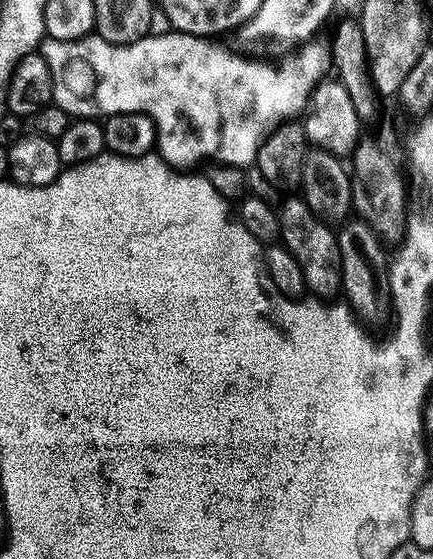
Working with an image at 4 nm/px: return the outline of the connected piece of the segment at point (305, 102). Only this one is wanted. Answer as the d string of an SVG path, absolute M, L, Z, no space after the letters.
M161 33L158 35L148 35L132 45L110 45L105 39L97 35L88 35L76 41L62 41L47 37L41 46L41 52L45 63L49 65L49 75L51 76L51 99L53 104L61 107L72 119L106 119L112 117L114 113L144 113L155 124L155 139L157 142L158 156L162 157L168 165L180 170L191 171L202 161L211 160L211 163L218 163L220 166L240 166L251 167L255 165L255 157L259 153L259 148L265 143L265 139L270 136L280 125L290 122L299 112L308 108L312 100L316 86L324 80L323 72L329 69L329 49L326 44L315 45L304 44L303 49L296 57L291 57L284 63L283 69L274 69L267 61L250 61L247 57L242 57L239 53L234 53L231 49L226 49L223 45L218 45L218 40L205 37L194 37L188 33Z

